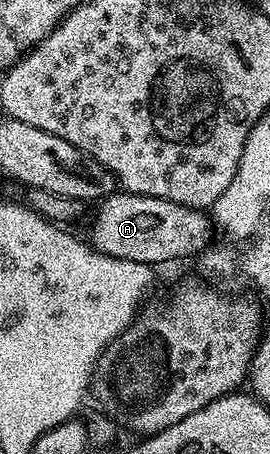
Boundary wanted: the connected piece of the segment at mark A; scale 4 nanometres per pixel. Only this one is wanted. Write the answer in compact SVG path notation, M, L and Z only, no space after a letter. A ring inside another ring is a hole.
M113 192L97 206L100 207L92 218L90 244L98 252L122 260L134 260L138 264L156 268L159 267L159 262L172 262L175 258L188 258L191 254L199 255L214 238L214 222L205 211L174 204L170 200L127 192Z

